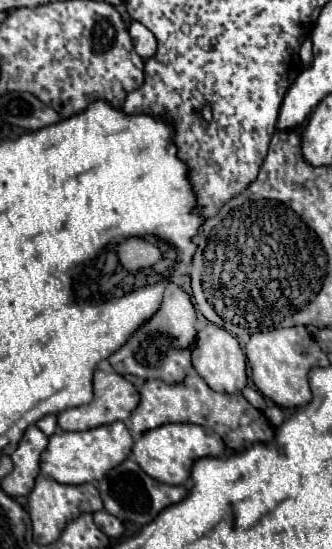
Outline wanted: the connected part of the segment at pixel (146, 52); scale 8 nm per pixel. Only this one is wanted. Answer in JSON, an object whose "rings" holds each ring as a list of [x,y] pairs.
{"rings":[[[132,22],[130,24],[130,36],[132,36],[132,44],[134,44],[134,50],[140,58],[152,58],[156,54],[156,38],[154,34],[142,26],[140,22]]]}

